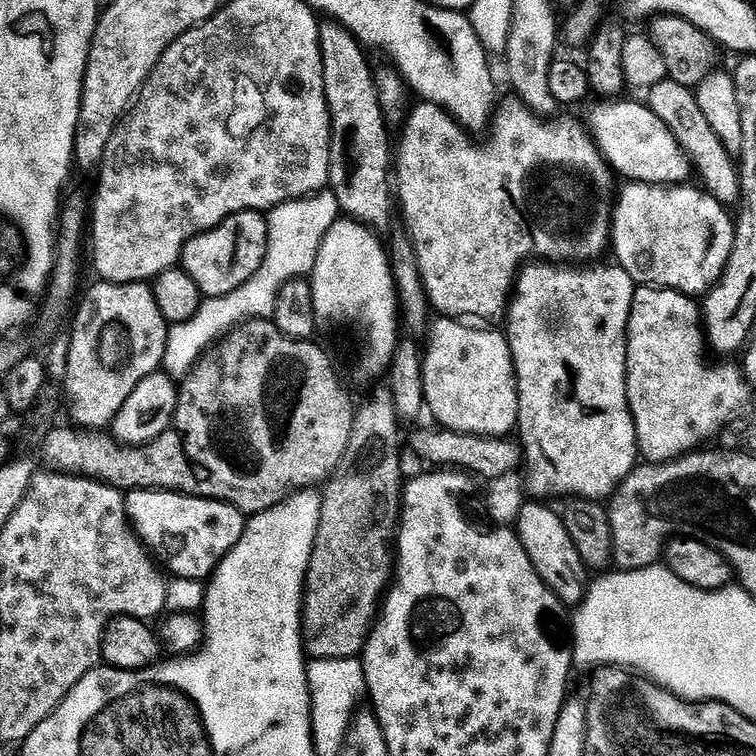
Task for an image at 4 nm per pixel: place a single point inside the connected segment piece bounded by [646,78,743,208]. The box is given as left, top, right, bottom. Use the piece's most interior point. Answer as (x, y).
(676, 104)

